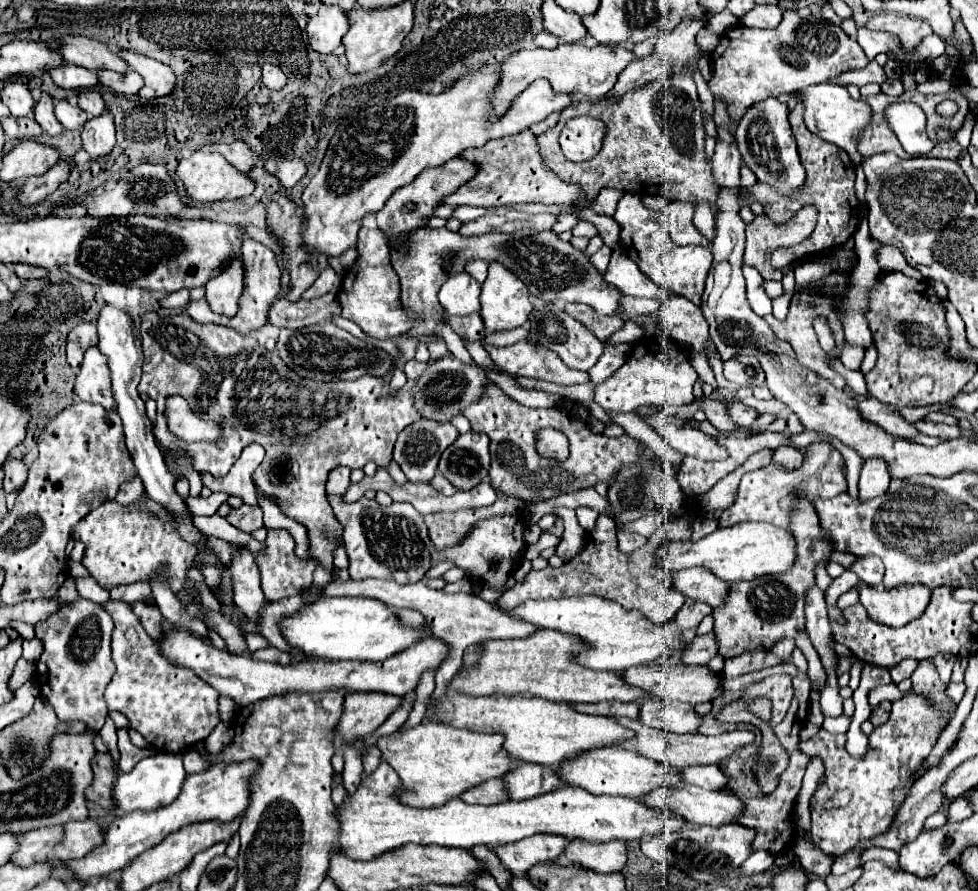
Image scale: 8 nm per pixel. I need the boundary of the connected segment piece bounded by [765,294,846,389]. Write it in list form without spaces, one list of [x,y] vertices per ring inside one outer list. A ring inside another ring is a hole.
[[[797,294],[795,300],[793,300],[791,306],[789,306],[789,314],[787,314],[787,320],[785,320],[785,322],[775,320],[773,314],[769,314],[769,316],[765,318],[765,322],[771,326],[773,334],[775,334],[779,340],[791,342],[791,346],[793,346],[793,350],[795,350],[797,360],[799,360],[801,366],[805,366],[805,368],[809,368],[809,370],[813,370],[813,372],[817,372],[817,374],[823,374],[823,378],[829,378],[829,382],[833,382],[838,389],[844,389],[846,387],[844,378],[839,376],[837,372],[833,372],[833,370],[829,368],[829,364],[827,364],[827,362],[829,362],[829,356],[837,356],[839,350],[837,350],[837,352],[831,352],[831,354],[819,350],[819,340],[817,340],[817,334],[815,334],[815,330],[813,330],[813,320],[815,320],[817,316],[827,318],[829,328],[831,328],[831,332],[833,332],[833,338],[835,338],[835,342],[837,342],[837,348],[843,346],[843,342],[845,342],[845,338],[843,338],[843,328],[841,328],[841,322],[839,322],[839,314],[837,314],[835,308],[833,308],[833,298],[811,296],[811,302],[807,304],[807,302],[801,302],[801,294]]]

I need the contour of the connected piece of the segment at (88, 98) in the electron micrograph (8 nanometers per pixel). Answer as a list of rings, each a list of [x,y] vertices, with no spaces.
[[[97,90],[79,92],[79,106],[81,106],[83,112],[87,112],[89,118],[101,116],[107,110],[107,106],[105,106],[105,102],[103,102],[103,98],[101,98],[101,94]]]

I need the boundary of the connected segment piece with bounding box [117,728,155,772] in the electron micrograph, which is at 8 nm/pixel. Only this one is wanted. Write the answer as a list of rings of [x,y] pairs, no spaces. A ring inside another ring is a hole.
[[[125,728],[119,730],[119,744],[117,744],[117,746],[119,746],[119,752],[121,752],[119,768],[121,768],[123,772],[131,772],[133,766],[135,766],[139,760],[143,760],[143,758],[155,754],[155,750],[141,750],[141,748],[135,748],[135,746],[131,744],[129,734],[127,734]]]

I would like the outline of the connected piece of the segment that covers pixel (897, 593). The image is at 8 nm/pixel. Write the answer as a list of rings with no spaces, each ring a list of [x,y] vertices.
[[[859,584],[859,602],[865,606],[867,614],[875,622],[895,628],[919,618],[927,608],[929,598],[931,590],[923,584],[895,586],[891,590]]]

